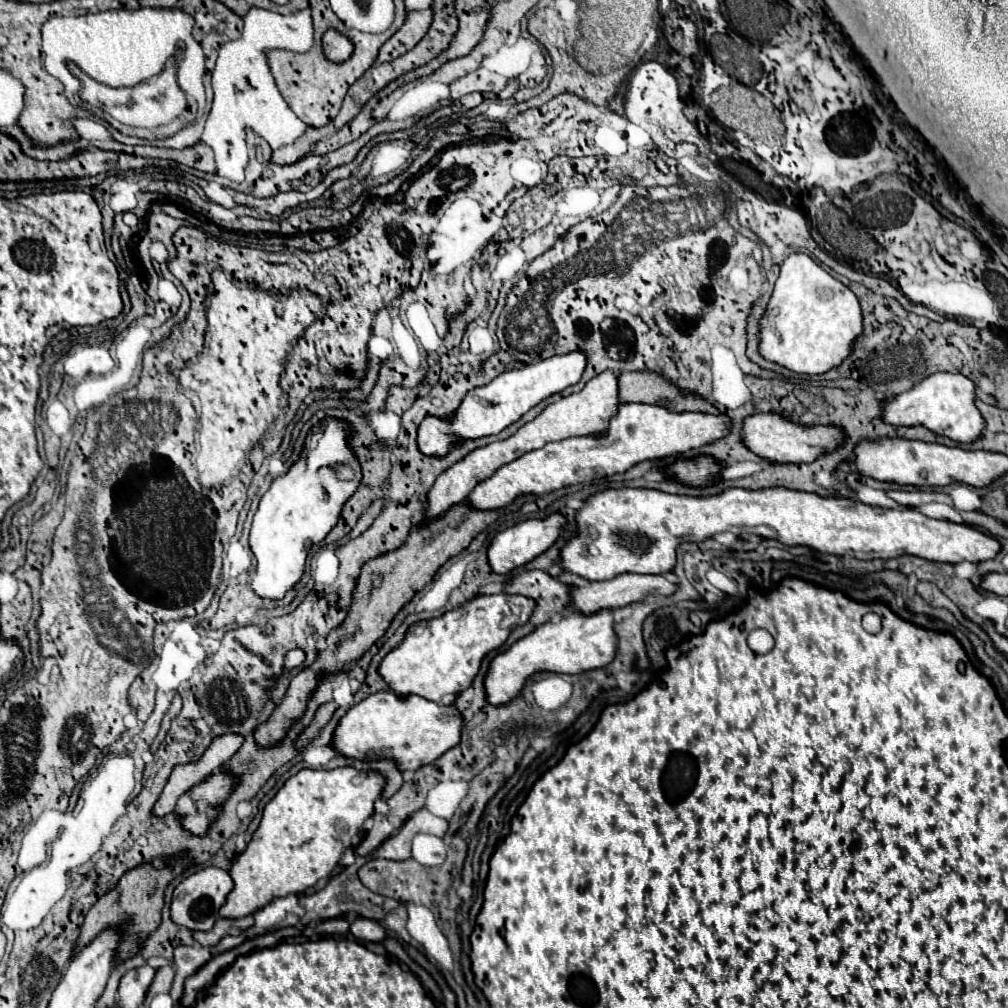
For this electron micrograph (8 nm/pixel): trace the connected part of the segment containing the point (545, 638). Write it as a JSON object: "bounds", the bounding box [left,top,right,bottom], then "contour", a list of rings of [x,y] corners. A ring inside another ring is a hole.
{"bounds":[485,609,617,705],"contour":[[[569,609],[557,623],[543,623],[531,635],[519,639],[509,651],[497,655],[491,661],[489,673],[485,677],[487,701],[491,705],[509,703],[519,695],[525,679],[537,671],[553,671],[553,673],[583,673],[591,669],[605,667],[613,661],[617,653],[617,635],[615,635],[615,619],[613,609],[599,609],[591,615]]]}

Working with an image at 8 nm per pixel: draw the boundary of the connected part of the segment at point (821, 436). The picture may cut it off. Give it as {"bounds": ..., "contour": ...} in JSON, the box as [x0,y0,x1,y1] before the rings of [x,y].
{"bounds":[743,413,843,463],"contour":[[[757,413],[743,419],[743,445],[753,451],[757,457],[767,459],[771,463],[811,463],[825,451],[833,451],[843,441],[843,431],[831,425],[817,427],[801,427],[783,419],[777,413]]]}

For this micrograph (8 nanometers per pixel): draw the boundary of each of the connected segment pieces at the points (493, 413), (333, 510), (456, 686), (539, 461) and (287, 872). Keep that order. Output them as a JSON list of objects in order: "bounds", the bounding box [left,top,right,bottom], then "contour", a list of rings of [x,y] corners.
[{"bounds":[417,351,587,457],"contour":[[[573,351],[567,355],[555,355],[551,359],[543,359],[533,365],[525,365],[521,369],[513,369],[513,371],[497,375],[489,385],[469,391],[451,421],[425,417],[425,421],[419,425],[419,437],[417,437],[421,453],[443,457],[453,449],[453,445],[459,439],[477,439],[485,435],[497,435],[499,431],[515,423],[521,415],[525,415],[531,407],[535,407],[543,399],[555,393],[561,393],[569,385],[575,385],[583,375],[585,365],[587,365],[585,355],[581,351]]]},{"bounds":[249,419,361,601],"contour":[[[329,419],[319,437],[317,431],[309,433],[299,461],[287,475],[277,477],[261,497],[249,533],[249,547],[257,559],[249,583],[255,595],[279,601],[299,583],[309,547],[325,539],[325,535],[335,527],[343,503],[359,487],[361,467],[353,451],[347,447],[349,433],[349,425],[337,419]]]},{"bounds":[379,595,535,703],"contour":[[[477,595],[437,619],[413,623],[403,643],[383,659],[379,673],[399,695],[415,693],[435,703],[453,703],[459,691],[473,683],[483,657],[499,649],[515,627],[527,623],[533,609],[535,599],[523,595]]]},{"bounds":[469,403,729,509],"contour":[[[621,403],[619,411],[611,417],[611,423],[601,437],[583,435],[569,437],[561,441],[547,443],[541,449],[529,451],[519,459],[503,465],[493,477],[481,481],[471,493],[469,501],[479,509],[501,509],[507,507],[515,497],[535,493],[545,495],[567,485],[587,483],[593,479],[623,473],[633,465],[649,459],[663,459],[669,455],[685,453],[701,445],[713,443],[727,435],[729,417],[727,415],[707,415],[707,413],[671,413],[661,405],[641,405],[641,403]]]},{"bounds":[219,767,387,917],"contour":[[[337,767],[331,771],[303,769],[289,777],[279,793],[267,803],[261,825],[257,827],[245,853],[241,853],[231,865],[229,873],[233,877],[235,889],[229,893],[227,903],[221,907],[219,915],[247,917],[277,897],[285,897],[289,893],[305,893],[321,879],[327,879],[337,867],[345,849],[349,849],[361,837],[361,827],[365,819],[373,815],[373,803],[381,797],[385,783],[387,779],[379,771],[359,771],[353,767]]]}]

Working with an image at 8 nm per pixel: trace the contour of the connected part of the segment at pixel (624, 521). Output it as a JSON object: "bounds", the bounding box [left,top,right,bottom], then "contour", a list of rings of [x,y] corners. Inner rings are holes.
{"bounds":[561,487,1001,581],"contour":[[[769,487],[759,491],[725,489],[717,495],[707,497],[671,495],[657,489],[607,489],[587,499],[587,505],[579,511],[577,523],[579,523],[579,535],[569,539],[561,549],[561,565],[565,567],[565,571],[579,573],[589,581],[613,579],[621,573],[651,573],[651,575],[669,573],[677,563],[677,547],[681,543],[685,541],[699,543],[723,531],[731,531],[735,535],[747,533],[763,539],[777,539],[783,545],[805,545],[819,553],[849,555],[855,559],[891,559],[899,555],[917,555],[939,563],[959,563],[959,561],[979,563],[985,559],[993,559],[1001,549],[995,537],[989,537],[979,529],[951,521],[929,519],[909,507],[883,509],[845,497],[821,497],[815,493],[791,491],[785,487]],[[589,527],[597,531],[597,539],[589,537],[587,533]]]}

